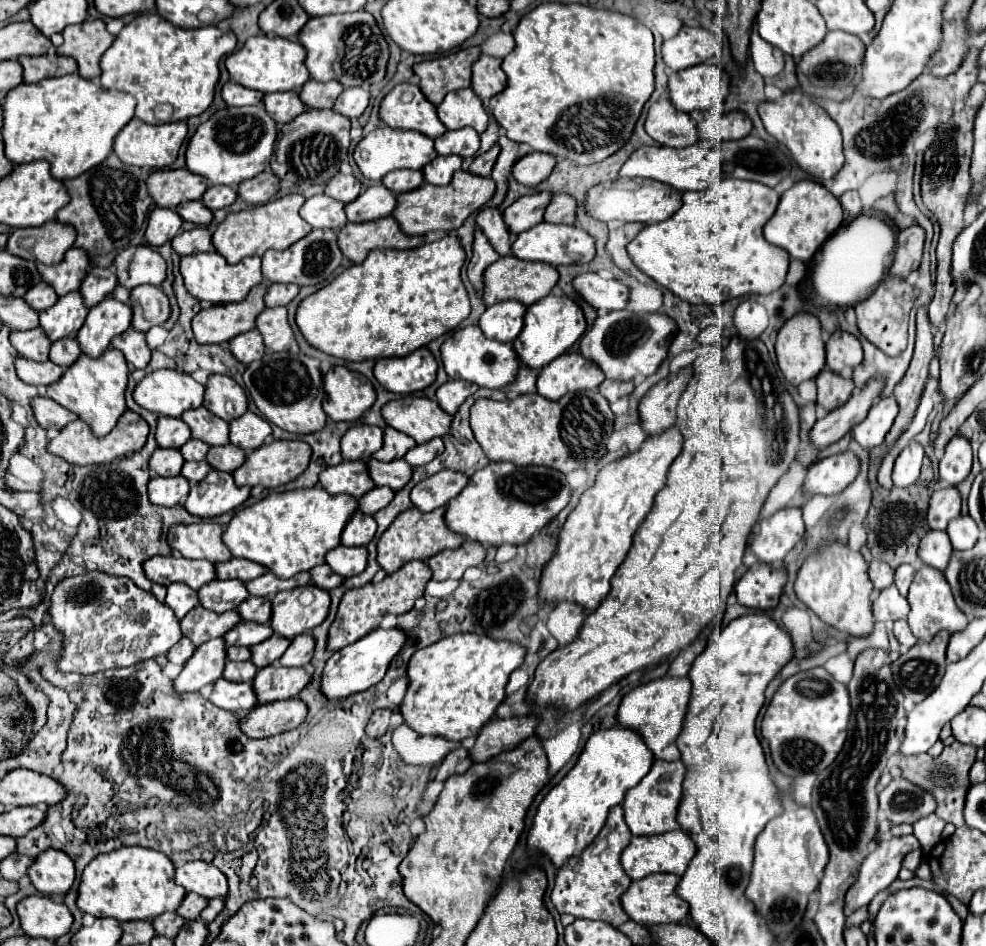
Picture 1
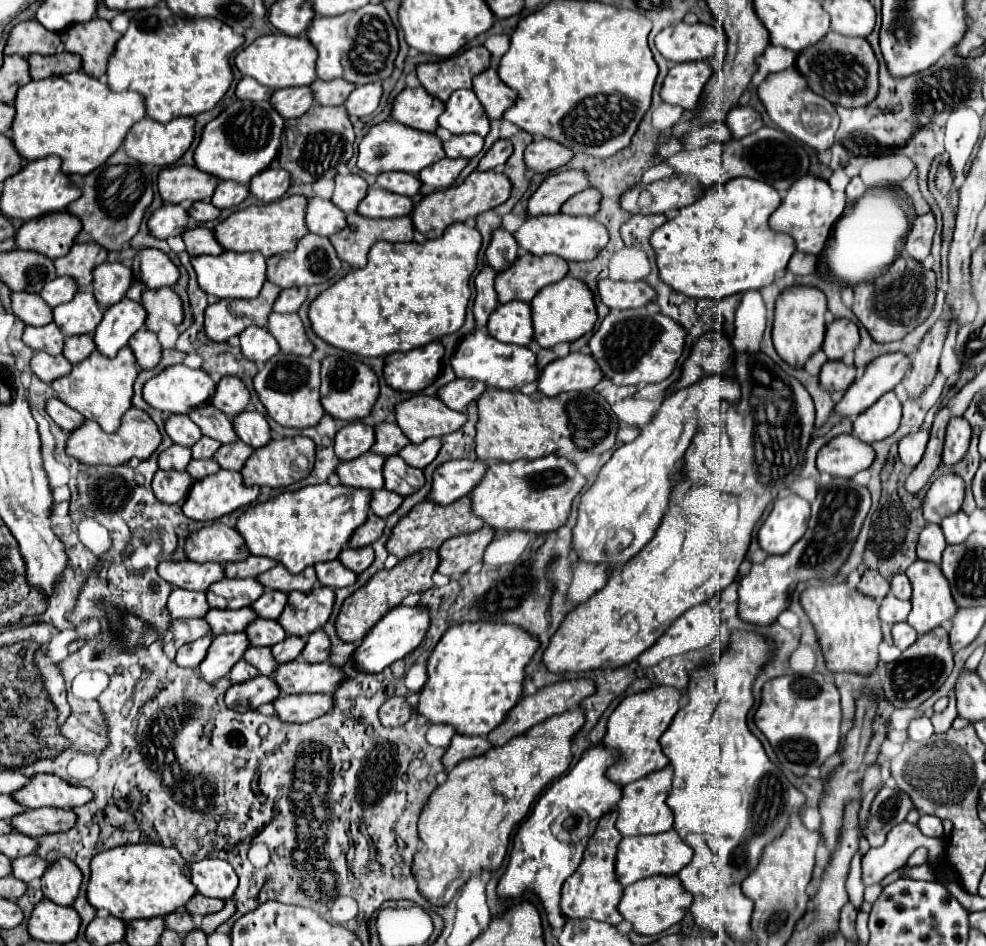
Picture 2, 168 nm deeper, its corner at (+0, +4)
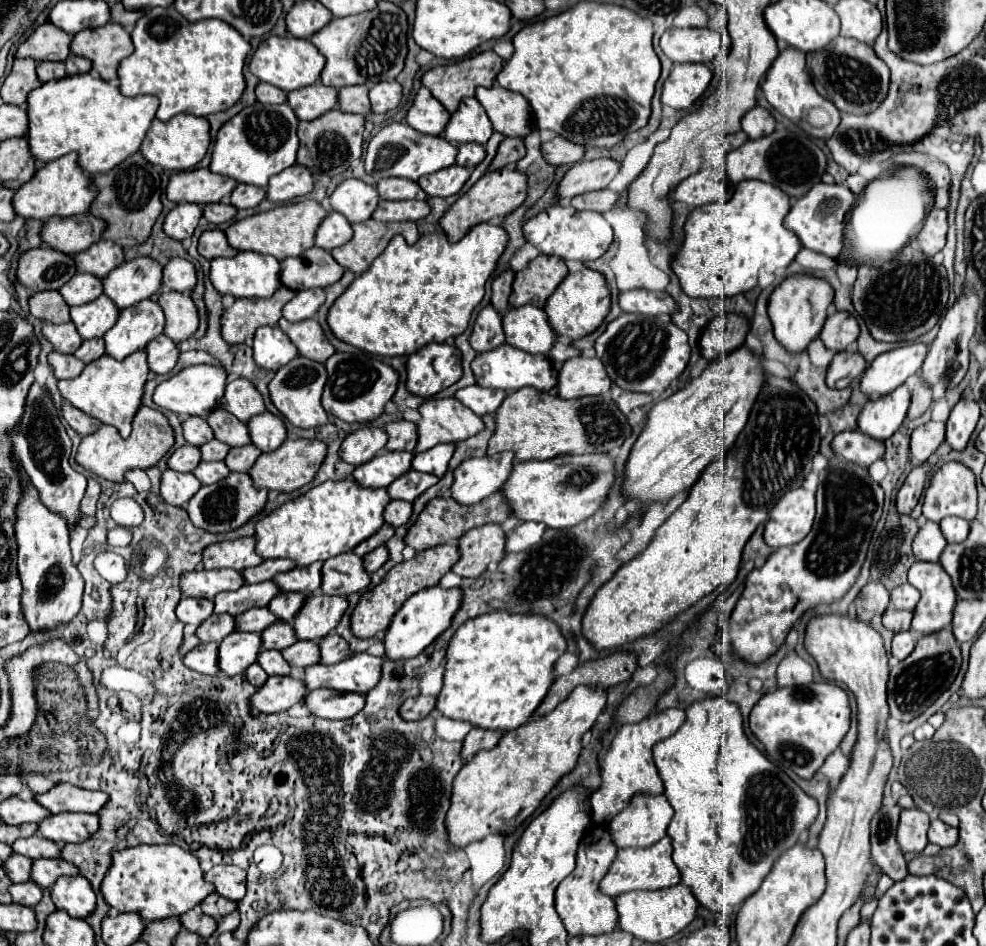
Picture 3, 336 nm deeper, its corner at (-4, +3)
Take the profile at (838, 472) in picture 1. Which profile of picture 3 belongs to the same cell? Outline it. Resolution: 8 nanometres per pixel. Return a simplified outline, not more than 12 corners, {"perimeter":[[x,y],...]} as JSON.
{"perimeter":[[860,430],[834,436],[832,452],[868,468],[884,456],[884,444]]}

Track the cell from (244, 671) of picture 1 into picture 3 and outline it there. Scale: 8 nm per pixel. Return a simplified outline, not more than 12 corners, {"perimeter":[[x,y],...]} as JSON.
{"perimeter":[[260,664],[246,670],[246,680],[252,686],[262,686],[268,674]]}

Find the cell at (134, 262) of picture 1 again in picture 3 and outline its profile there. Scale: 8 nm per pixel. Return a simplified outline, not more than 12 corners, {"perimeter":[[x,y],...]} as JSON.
{"perimeter":[[172,258],[164,266],[162,288],[192,292],[196,270],[184,258]]}

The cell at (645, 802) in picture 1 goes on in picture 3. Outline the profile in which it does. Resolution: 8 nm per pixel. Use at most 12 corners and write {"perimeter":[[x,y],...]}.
{"perimeter":[[638,794],[610,822],[618,848],[666,834],[674,808],[664,794]]}

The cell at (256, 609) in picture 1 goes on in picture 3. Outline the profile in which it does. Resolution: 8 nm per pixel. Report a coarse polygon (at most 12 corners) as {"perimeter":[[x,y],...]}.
{"perimeter":[[280,592],[268,610],[284,622],[292,622],[304,602],[304,594]]}

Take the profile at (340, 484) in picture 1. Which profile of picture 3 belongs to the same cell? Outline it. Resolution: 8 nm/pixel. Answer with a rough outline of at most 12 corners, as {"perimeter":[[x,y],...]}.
{"perimeter":[[382,452],[356,466],[360,486],[384,488],[410,470],[406,452]]}

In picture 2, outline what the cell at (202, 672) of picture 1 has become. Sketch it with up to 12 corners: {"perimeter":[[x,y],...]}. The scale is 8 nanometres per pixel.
{"perimeter":[[246,633],[216,635],[198,667],[212,683],[242,659]]}

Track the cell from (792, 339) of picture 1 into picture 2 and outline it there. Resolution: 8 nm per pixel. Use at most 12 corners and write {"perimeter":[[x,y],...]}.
{"perimeter":[[792,285],[776,299],[776,353],[802,369],[824,341],[826,297]]}

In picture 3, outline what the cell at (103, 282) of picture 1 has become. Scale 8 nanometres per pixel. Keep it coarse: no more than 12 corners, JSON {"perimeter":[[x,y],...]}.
{"perimeter":[[134,258],[114,268],[104,294],[122,310],[150,298],[162,266]]}

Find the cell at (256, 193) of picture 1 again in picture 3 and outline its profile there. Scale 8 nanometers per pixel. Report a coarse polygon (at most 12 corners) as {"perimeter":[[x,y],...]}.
{"perimeter":[[294,164],[270,178],[266,198],[290,202],[312,190],[310,170]]}

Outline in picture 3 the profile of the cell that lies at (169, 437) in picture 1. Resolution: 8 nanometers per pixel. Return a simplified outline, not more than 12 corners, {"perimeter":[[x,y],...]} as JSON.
{"perimeter":[[200,416],[182,422],[184,438],[202,446],[214,438],[210,426]]}

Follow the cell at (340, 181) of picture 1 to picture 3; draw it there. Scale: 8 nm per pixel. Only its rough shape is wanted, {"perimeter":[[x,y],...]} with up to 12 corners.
{"perimeter":[[354,178],[338,184],[330,206],[350,224],[368,220],[376,188]]}

